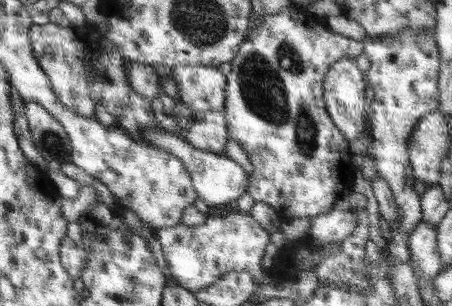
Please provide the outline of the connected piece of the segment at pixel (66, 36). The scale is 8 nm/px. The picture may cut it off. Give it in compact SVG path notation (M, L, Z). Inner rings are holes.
M48 22L43 25L32 24L29 31L29 38L32 43L32 52L34 58L38 60L38 66L50 80L52 91L60 100L63 107L68 107L70 111L81 115L82 117L95 117L95 107L102 104L117 121L117 127L127 131L135 142L156 146L145 139L143 133L146 130L164 131L160 124L157 124L152 112L152 98L142 97L129 86L125 73L130 66L130 60L126 60L118 48L114 48L112 43L107 40L105 34L101 34L94 27L86 23L85 26L60 27L55 23Z

